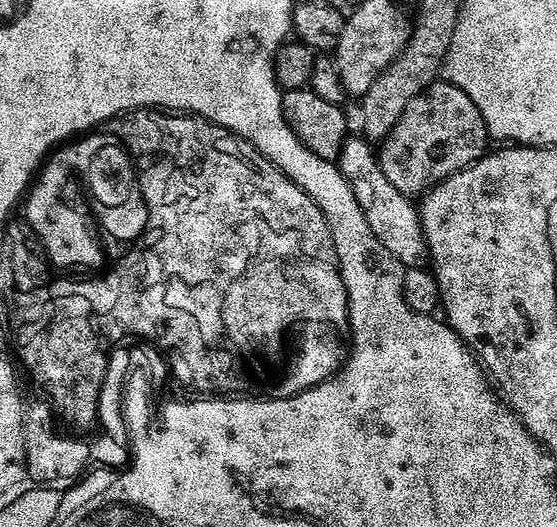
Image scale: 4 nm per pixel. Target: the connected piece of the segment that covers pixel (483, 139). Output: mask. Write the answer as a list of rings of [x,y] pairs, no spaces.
[[[436,81],[397,121],[397,129],[383,140],[377,154],[389,181],[401,194],[423,197],[439,184],[475,166],[488,154],[489,136],[481,109],[461,89]]]

